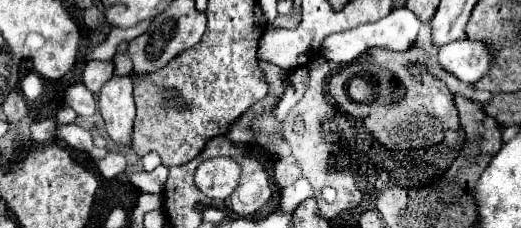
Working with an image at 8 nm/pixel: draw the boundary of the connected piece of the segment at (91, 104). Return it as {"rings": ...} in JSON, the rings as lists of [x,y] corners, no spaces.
{"rings":[[[71,84],[65,90],[65,104],[69,104],[79,116],[91,116],[97,110],[93,94],[83,84]]]}

